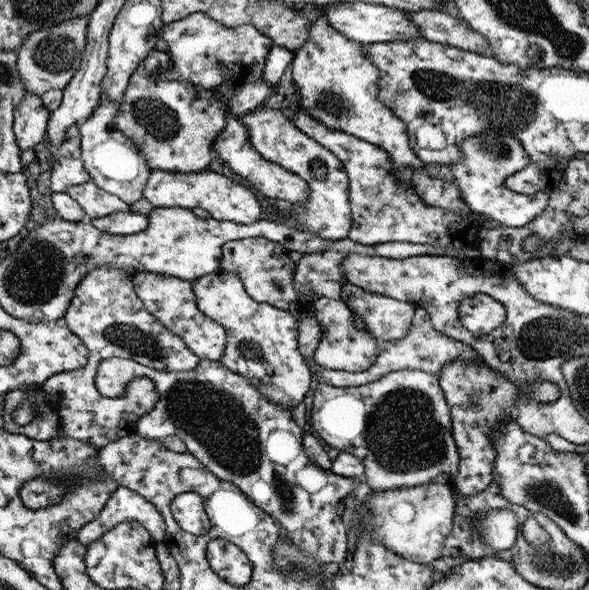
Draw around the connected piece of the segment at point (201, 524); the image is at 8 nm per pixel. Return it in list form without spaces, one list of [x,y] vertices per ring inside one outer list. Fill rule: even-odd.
[[[186,492],[176,496],[172,500],[171,509],[176,522],[188,533],[200,536],[211,529],[206,503],[199,493]]]

